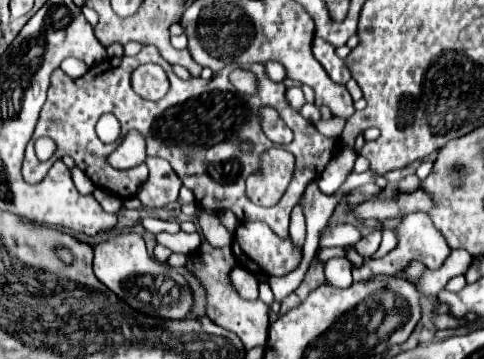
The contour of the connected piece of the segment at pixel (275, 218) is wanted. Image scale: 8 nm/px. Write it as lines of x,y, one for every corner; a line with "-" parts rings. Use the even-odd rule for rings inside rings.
145,45
135,57
109,57
105,59
103,63
99,65
93,65
83,77
79,79
71,79
67,77
61,69
53,71
51,75
51,87
49,87
49,93
47,93
47,103
45,107
41,109
41,117
39,117
39,123
35,127
35,133
31,137
31,141
27,143
27,151
25,151
25,159
23,159
23,177
27,183
39,183
49,167
61,159
63,155
69,155
73,157
75,165
99,187
99,189
105,189
105,191
113,191
115,195
119,195
121,199
127,199
127,197
133,197
137,187
147,181
147,165
137,165
133,169
125,169
125,171
119,171
119,169
113,169
109,163
107,163
107,155
115,151
115,147
121,143
121,139
125,137
125,133
129,129
137,129
141,131
145,137
147,137
147,155
149,157
161,157
161,159
167,159
173,167
173,171
179,175
183,187
191,189
195,193
195,199
197,203
203,207
203,209
211,209
211,211
233,211
237,215
239,221
263,221
267,223
279,237
287,237
289,235
289,215
291,215
291,209
299,203
305,187
319,177
319,173
323,173
323,169
327,167
327,163
333,159
333,155
339,151
339,137
325,137
321,135
319,131
313,131
313,123
307,121
305,117
299,115
299,111
295,111
289,101
285,99
285,85
283,83
273,83
265,77
263,73
263,65
261,63
255,63
255,65
247,65
243,67
247,71
251,71
255,77
257,77
257,93
255,95
243,95
239,93
231,81
229,81
229,73
233,71
233,67
225,67
223,71
215,73
209,81
203,81
201,77
199,79
189,79
189,81
181,81
175,73
173,73
173,67
159,55
157,47
155,45
-
143,63
157,63
165,69
169,81
171,81
171,89
169,93
161,99
161,101
147,101
147,99
141,99
135,95
135,91
131,89
131,73
135,67
143,65
-
263,107
273,107
279,117
285,121
285,125
295,133
295,139
285,145
285,149
289,153
295,155
295,173
293,173
293,179
291,179
291,189
285,191
285,195
281,197
281,201
273,207
259,207
255,203
251,203
251,199
247,199
247,193
245,193
245,179
251,175
251,171
257,167
257,161
259,161
259,155
263,151
267,151
269,147
273,147
273,143
267,139
267,135
263,133
263,127
261,127
261,117
259,117
259,111
-
103,113
113,113
119,123
121,123
121,139
111,143
111,145
105,145
97,133
95,133
95,123
97,119
103,115
-
39,137
51,137
57,145
57,151
53,153
51,159
47,161
39,161
37,155
35,155
35,141
-
243,141
249,141
251,143
251,149
249,151
243,151
241,149
241,143
-
185,157
193,157
193,163
185,163

